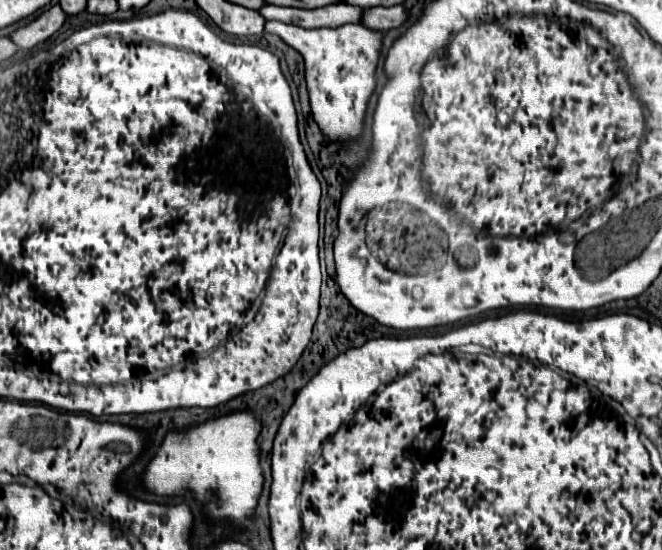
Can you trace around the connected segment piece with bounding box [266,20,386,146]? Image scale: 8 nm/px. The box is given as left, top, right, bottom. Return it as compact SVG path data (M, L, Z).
M270 20L266 32L280 36L304 58L304 78L310 96L312 118L330 142L348 144L358 140L364 128L368 100L378 86L376 66L386 32L372 30L364 24L344 24L338 28L304 30L294 24Z

